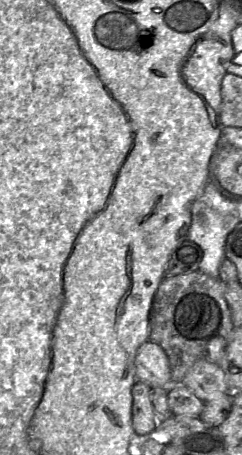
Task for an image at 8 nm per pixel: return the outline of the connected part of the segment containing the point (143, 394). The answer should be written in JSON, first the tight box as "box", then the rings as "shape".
{"box":[132,380,158,436],"shape":[[[136,380],[132,388],[132,426],[138,436],[151,434],[157,427],[158,418],[151,398],[151,388],[148,384]]]}

